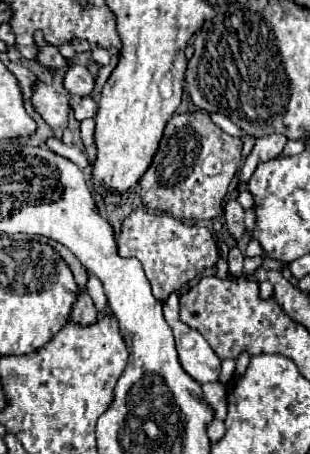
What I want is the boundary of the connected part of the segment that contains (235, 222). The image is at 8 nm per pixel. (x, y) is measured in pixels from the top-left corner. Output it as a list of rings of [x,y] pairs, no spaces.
[[[233,189],[227,197],[227,203],[225,203],[225,223],[227,223],[227,229],[229,233],[239,239],[243,233],[245,233],[245,225],[243,225],[243,207],[237,203],[237,195],[239,195],[239,189]]]

